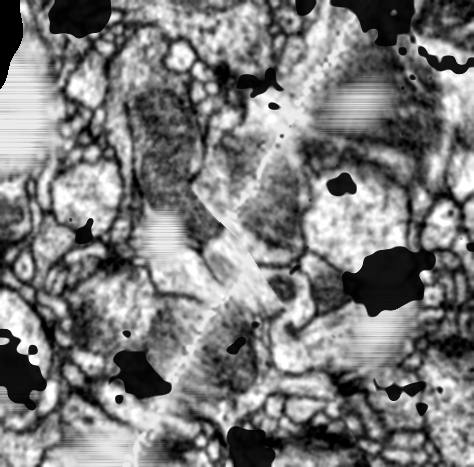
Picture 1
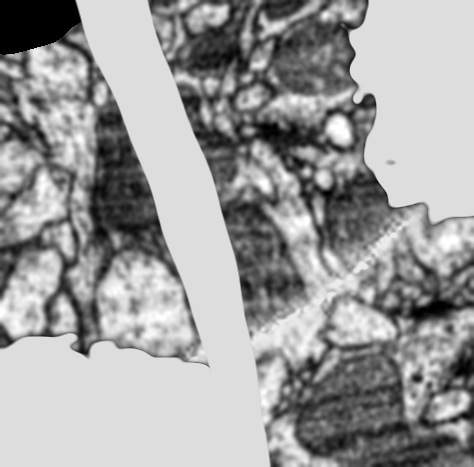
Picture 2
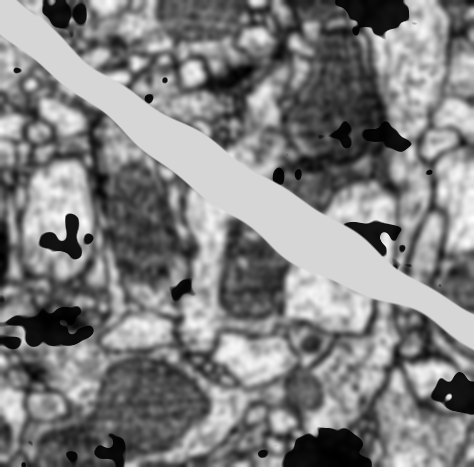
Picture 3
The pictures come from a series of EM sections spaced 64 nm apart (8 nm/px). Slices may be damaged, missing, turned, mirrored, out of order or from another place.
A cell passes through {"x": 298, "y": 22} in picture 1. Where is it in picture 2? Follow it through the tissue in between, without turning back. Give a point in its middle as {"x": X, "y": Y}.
{"x": 251, "y": 98}

